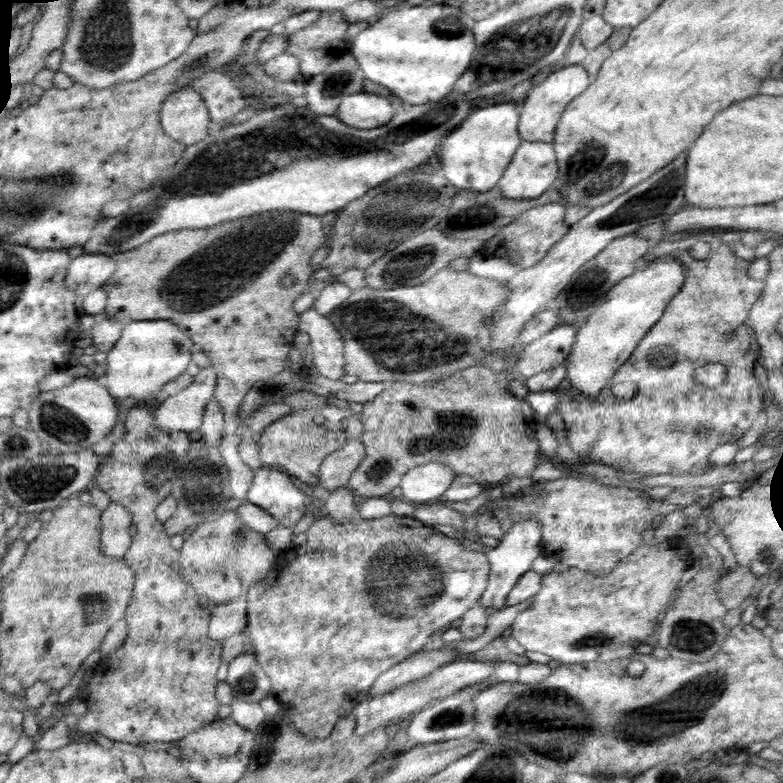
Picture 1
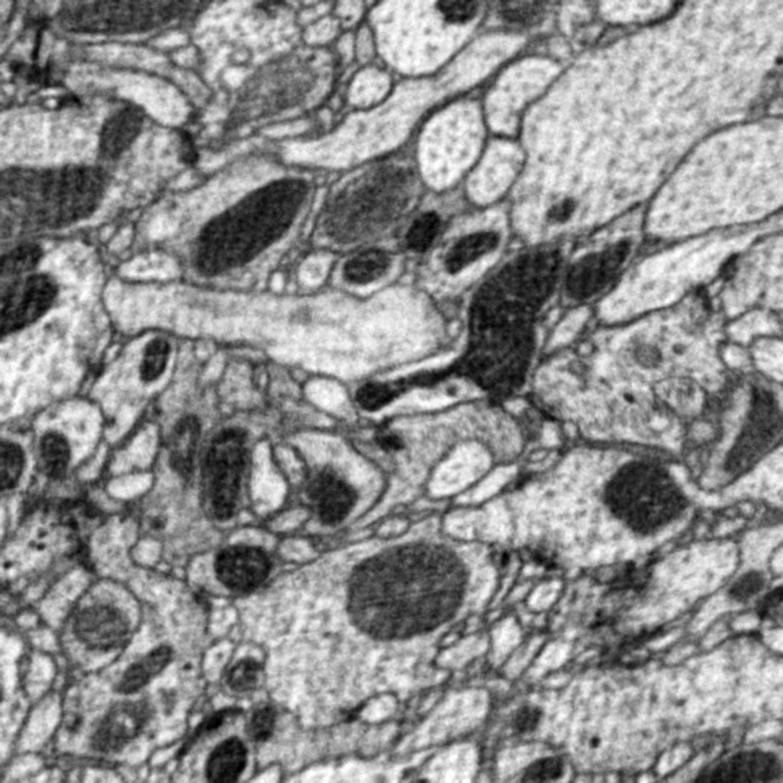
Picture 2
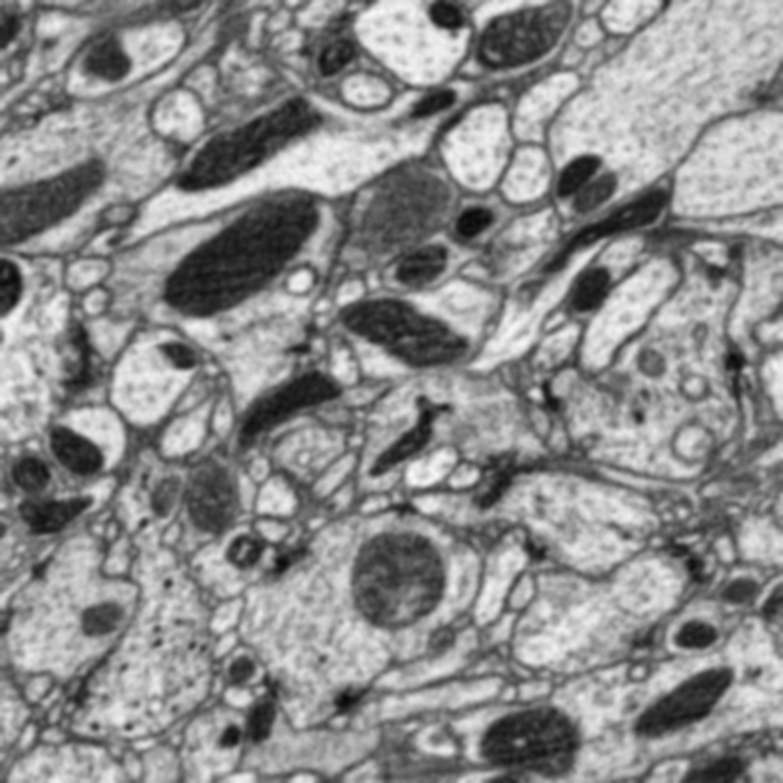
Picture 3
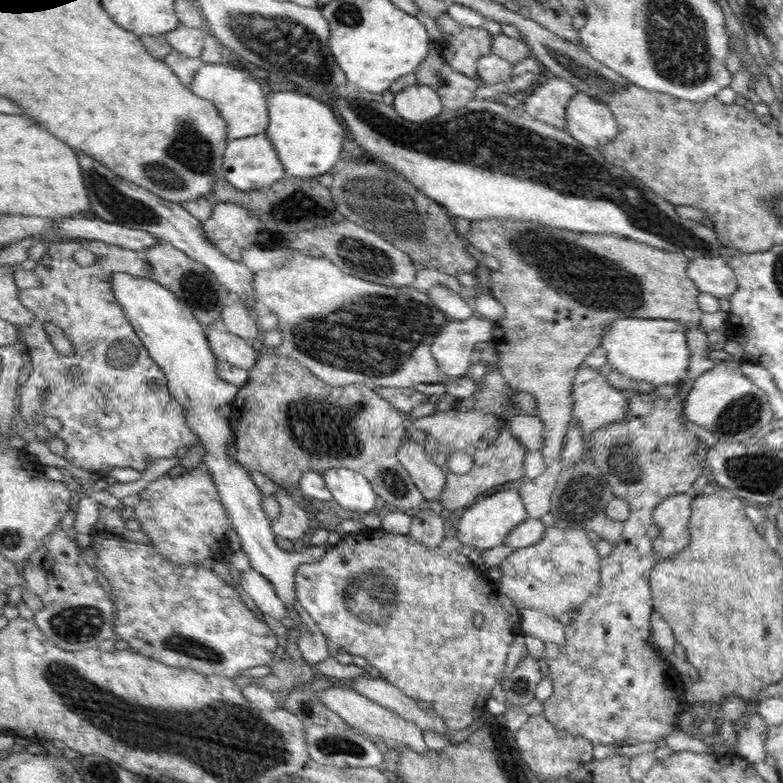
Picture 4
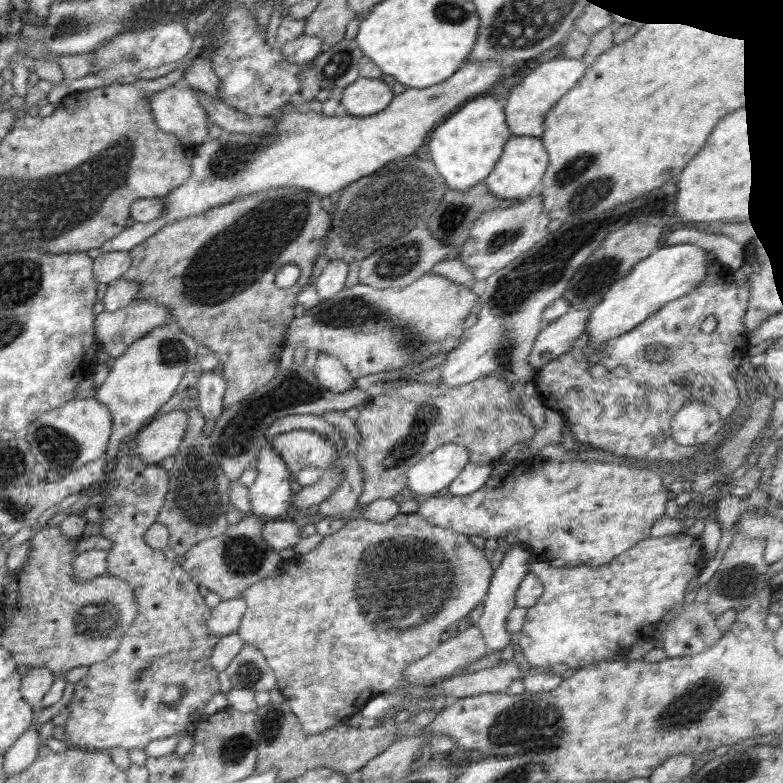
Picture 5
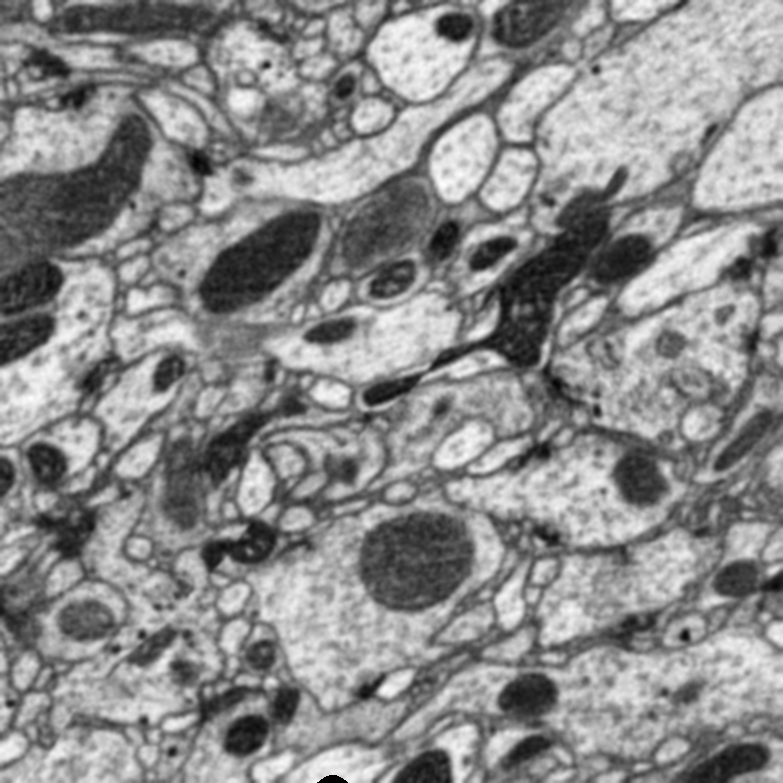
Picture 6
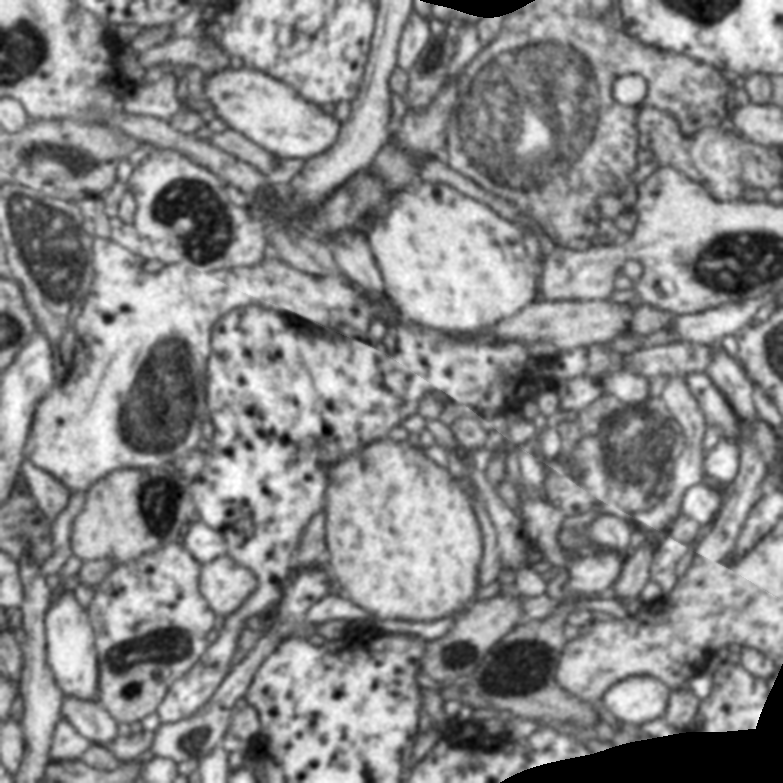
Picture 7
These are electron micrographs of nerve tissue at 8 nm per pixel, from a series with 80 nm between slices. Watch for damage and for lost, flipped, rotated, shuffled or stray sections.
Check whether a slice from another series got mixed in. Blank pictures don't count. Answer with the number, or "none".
7

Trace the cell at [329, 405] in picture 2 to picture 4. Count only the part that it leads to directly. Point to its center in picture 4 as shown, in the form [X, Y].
[453, 349]

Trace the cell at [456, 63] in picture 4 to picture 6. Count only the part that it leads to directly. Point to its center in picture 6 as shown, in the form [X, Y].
[346, 39]

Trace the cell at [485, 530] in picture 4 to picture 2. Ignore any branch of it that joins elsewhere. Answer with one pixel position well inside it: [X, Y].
[268, 489]

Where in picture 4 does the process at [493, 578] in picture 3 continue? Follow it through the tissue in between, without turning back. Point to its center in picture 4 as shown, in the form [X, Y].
[175, 341]

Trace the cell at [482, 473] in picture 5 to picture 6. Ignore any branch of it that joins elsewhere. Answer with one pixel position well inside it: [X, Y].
[498, 456]

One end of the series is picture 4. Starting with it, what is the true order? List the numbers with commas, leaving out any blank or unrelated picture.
4, 1, 3, 5, 6, 2

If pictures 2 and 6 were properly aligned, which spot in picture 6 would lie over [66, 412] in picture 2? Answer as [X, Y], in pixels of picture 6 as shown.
[62, 434]

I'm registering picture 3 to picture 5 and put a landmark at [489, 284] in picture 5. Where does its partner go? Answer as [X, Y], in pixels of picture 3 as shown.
[504, 292]

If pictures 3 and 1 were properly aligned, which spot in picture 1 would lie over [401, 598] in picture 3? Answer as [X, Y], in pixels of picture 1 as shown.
[407, 596]

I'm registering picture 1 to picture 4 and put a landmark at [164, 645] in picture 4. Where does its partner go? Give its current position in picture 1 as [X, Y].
[614, 644]

